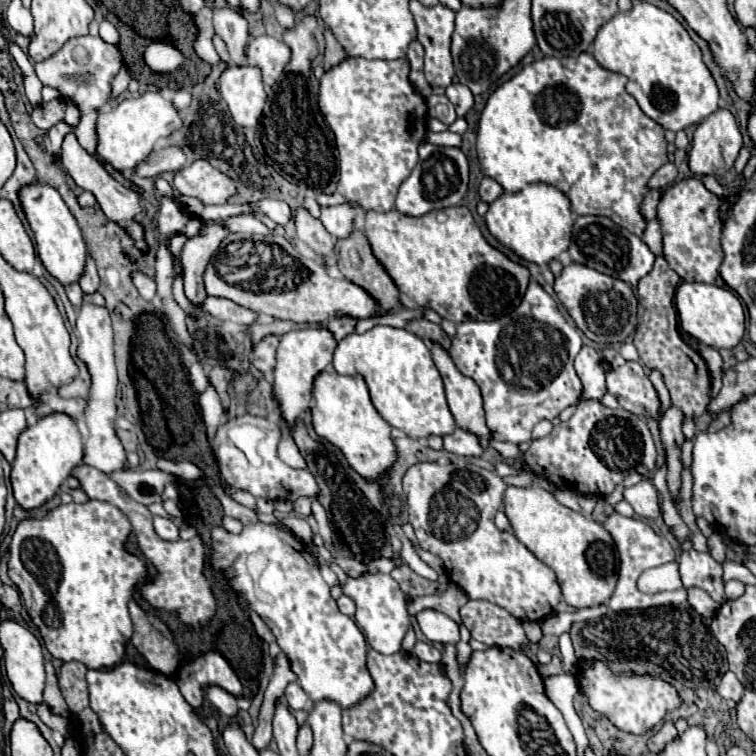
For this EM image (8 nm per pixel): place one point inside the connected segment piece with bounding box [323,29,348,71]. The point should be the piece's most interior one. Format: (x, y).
(334, 54)

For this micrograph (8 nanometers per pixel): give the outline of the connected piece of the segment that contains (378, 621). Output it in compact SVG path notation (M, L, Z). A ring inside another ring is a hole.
M367 573L361 575L359 579L347 579L347 583L343 585L343 593L357 603L355 623L365 635L367 643L383 655L399 651L401 641L409 629L409 613L407 613L407 597L399 589L395 579L385 573Z

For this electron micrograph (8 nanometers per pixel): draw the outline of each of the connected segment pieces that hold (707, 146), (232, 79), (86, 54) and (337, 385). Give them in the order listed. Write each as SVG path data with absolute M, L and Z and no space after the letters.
M719 107L715 113L711 113L705 121L701 121L693 133L691 141L691 151L689 151L689 169L695 175L723 175L727 169L733 167L739 149L743 147L743 137L739 131L739 125L729 109Z
M227 67L221 77L221 97L225 99L231 117L237 125L257 129L267 93L257 67Z
M81 35L81 37L69 39L55 55L35 65L35 71L41 83L59 89L65 103L71 103L79 109L81 121L75 129L75 135L81 147L85 147L93 157L97 157L95 121L99 113L103 111L105 103L111 99L111 83L121 67L123 67L123 61L121 61L119 49L115 45L107 45L101 37L93 37L93 35Z
M333 369L321 371L313 381L313 427L319 437L343 451L351 467L369 481L375 481L395 463L397 451L391 439L391 425L377 413L361 375L339 375Z

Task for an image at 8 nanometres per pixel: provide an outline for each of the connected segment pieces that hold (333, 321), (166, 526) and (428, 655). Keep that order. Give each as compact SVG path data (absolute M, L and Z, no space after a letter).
M335 315L335 317L329 317L323 327L327 327L329 331L333 331L333 335L341 341L343 337L347 337L349 333L355 331L355 325L357 325L357 319L351 317L351 315Z
M155 517L153 523L155 523L155 531L161 539L179 541L179 529L175 527L175 523L171 523L169 519L163 519L163 517Z
M417 641L415 647L413 647L413 653L423 659L423 661L429 661L429 663L439 663L441 661L441 651L431 645L431 643L423 643L423 641Z

